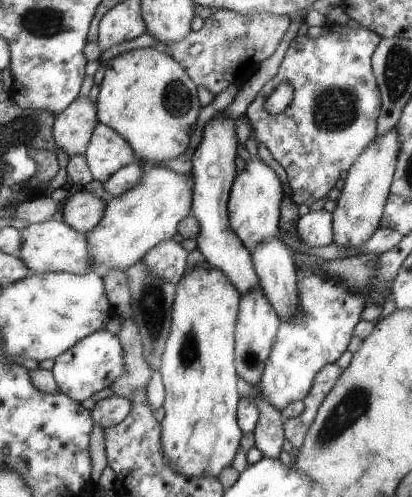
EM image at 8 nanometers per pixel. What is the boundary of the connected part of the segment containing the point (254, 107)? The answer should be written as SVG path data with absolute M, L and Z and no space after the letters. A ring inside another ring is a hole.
M326 23L322 29L322 35L319 35L317 38L311 38L308 35L300 35L300 37L297 37L296 35L296 37L290 42L288 49L285 51L285 56L281 61L278 73L276 73L276 75L268 81L266 85L262 86L262 89L260 89L255 99L250 103L246 112L249 121L252 123L252 127L254 127L256 137L266 145L274 159L276 159L276 161L278 161L278 163L280 163L280 165L285 169L287 176L289 177L289 186L291 191L290 197L297 206L301 203L305 203L310 206L314 201L318 201L318 199L324 199L324 197L326 197L326 193L328 193L328 191L336 185L336 181L340 179L340 173L344 173L344 171L351 169L356 158L358 158L359 155L367 149L369 144L374 142L374 139L377 138L378 131L376 131L376 125L379 125L379 123L372 123L372 121L379 119L378 115L381 114L380 89L378 89L379 85L376 85L376 79L374 79L374 67L370 67L370 57L372 57L372 53L375 53L374 49L378 49L379 43L382 42L383 39L380 39L376 32L366 28L354 30L347 25L344 26L341 24ZM282 82L289 83L293 87L293 100L284 111L281 111L279 114L272 115L266 111L264 104L266 99L268 99L268 96L272 91L274 91L275 86Z

